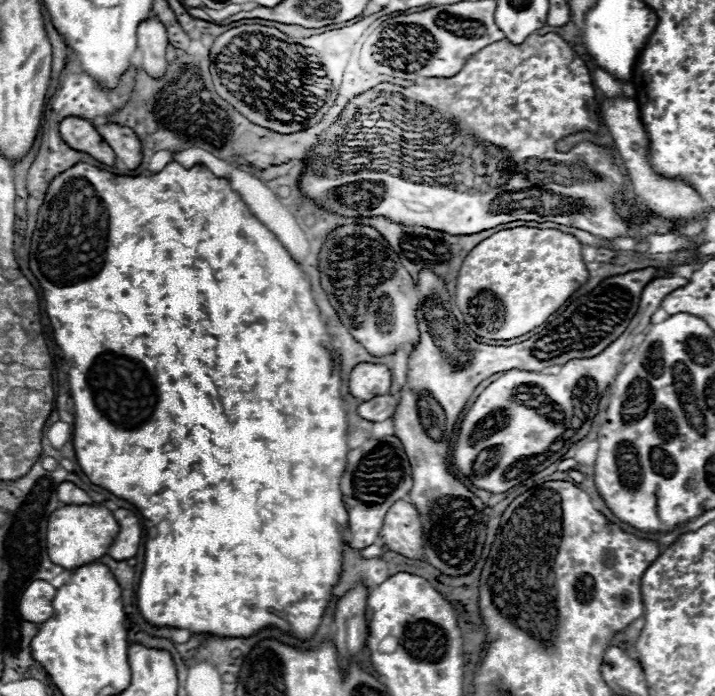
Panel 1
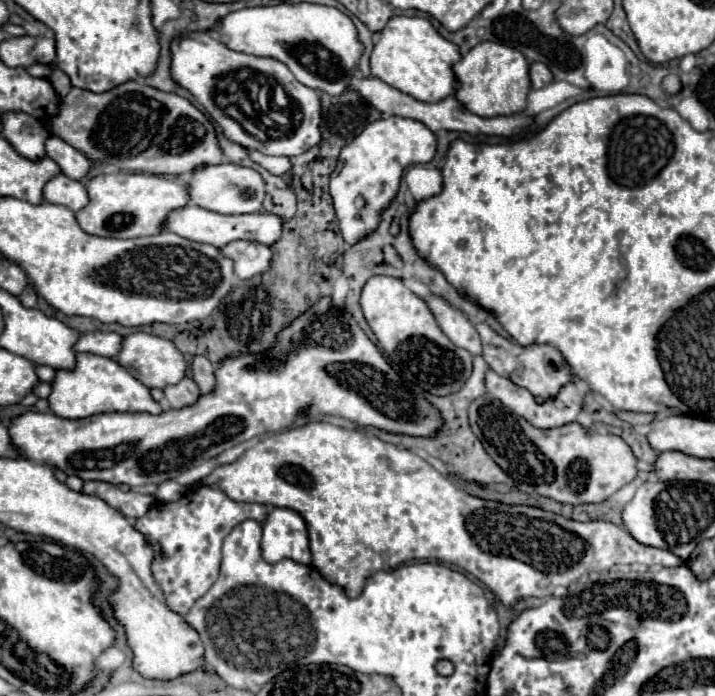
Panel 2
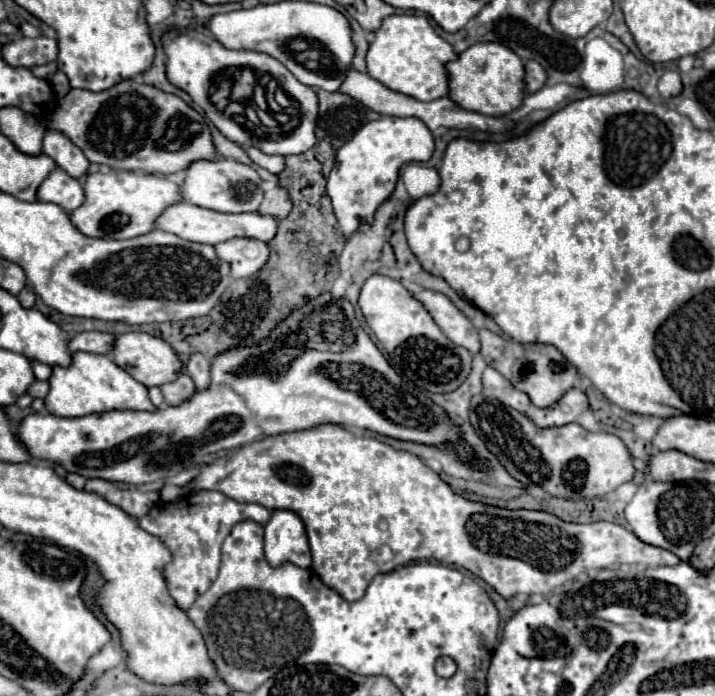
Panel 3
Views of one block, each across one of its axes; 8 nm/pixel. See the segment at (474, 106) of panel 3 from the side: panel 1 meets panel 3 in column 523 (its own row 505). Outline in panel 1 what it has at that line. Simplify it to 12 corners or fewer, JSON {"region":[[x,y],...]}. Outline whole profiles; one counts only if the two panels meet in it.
{"region":[[64,504],[48,520],[48,556],[66,570],[102,558],[118,534],[100,504]]}

